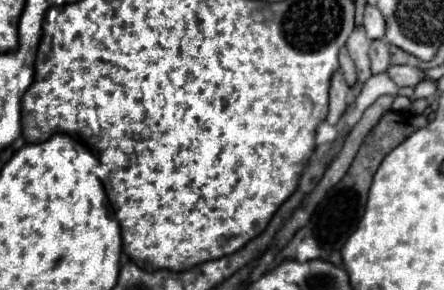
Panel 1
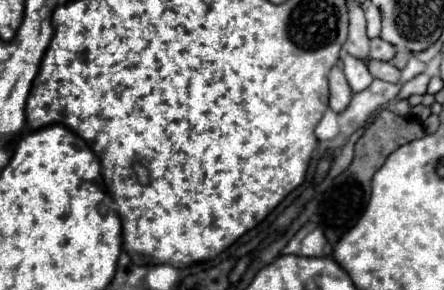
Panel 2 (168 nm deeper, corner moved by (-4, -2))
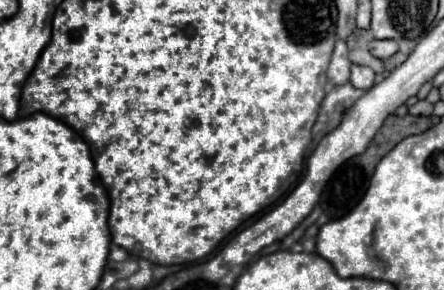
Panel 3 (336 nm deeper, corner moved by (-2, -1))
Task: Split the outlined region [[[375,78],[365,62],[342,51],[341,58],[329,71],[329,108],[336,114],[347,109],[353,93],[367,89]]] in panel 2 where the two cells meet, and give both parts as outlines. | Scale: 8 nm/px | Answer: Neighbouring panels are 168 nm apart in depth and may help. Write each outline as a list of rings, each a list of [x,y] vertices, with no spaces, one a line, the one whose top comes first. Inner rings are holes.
[[[342,51],[340,60],[343,66],[344,76],[353,93],[360,93],[360,91],[364,91],[364,89],[367,89],[371,85],[372,80],[375,78],[370,75],[365,62],[356,59],[356,57],[345,51]]]
[[[341,60],[336,62],[328,75],[329,80],[329,108],[336,114],[343,113],[352,99],[352,89],[344,76]]]

